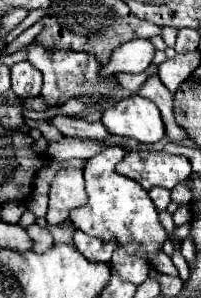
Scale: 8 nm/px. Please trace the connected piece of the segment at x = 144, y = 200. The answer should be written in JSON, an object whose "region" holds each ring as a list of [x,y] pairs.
{"region":[[[119,145],[105,147],[95,157],[85,161],[85,191],[87,191],[87,203],[83,207],[77,207],[69,213],[71,223],[81,229],[87,235],[99,237],[99,239],[115,239],[117,243],[123,243],[129,253],[137,253],[145,257],[149,263],[153,255],[159,251],[161,243],[167,239],[167,233],[163,225],[159,223],[157,209],[145,189],[141,189],[139,183],[115,173],[115,165],[123,159],[125,149]]]}

